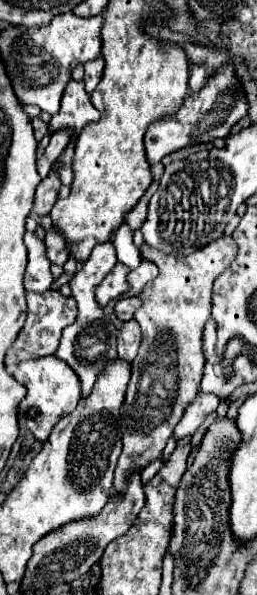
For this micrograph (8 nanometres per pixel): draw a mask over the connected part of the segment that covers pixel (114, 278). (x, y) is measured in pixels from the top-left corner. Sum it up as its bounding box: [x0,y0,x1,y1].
[95,263,131,307]

